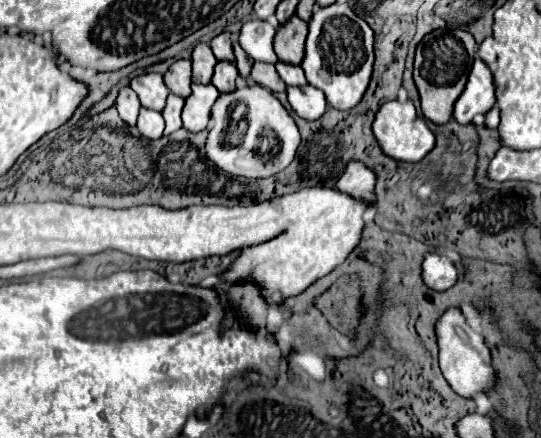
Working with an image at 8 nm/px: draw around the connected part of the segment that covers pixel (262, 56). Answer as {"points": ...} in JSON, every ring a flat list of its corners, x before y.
{"points":[[248,20,240,30,240,46,242,50,254,58,256,62,276,62,278,56,274,54,274,36,276,26,266,20]]}

